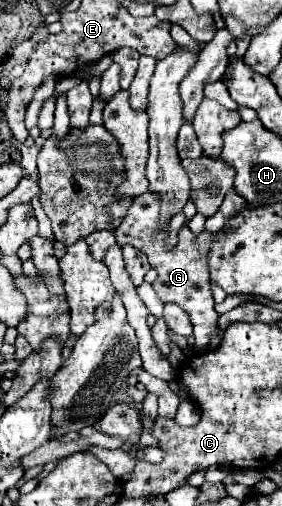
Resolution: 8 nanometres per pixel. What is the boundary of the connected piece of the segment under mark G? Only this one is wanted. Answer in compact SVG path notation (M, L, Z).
M144 192L138 198L134 198L132 206L128 208L128 214L114 233L118 245L132 244L134 248L146 252L150 266L158 270L158 284L152 284L152 286L158 290L158 296L162 298L162 302L176 302L190 314L190 320L194 326L194 338L196 338L194 348L196 352L204 352L208 346L210 334L218 330L216 328L218 314L214 310L214 298L208 286L208 280L210 280L208 256L220 232L202 230L200 234L194 234L188 226L184 226L178 232L178 244L172 250L168 250L166 240L168 240L170 228L168 224L160 226L160 194Z

